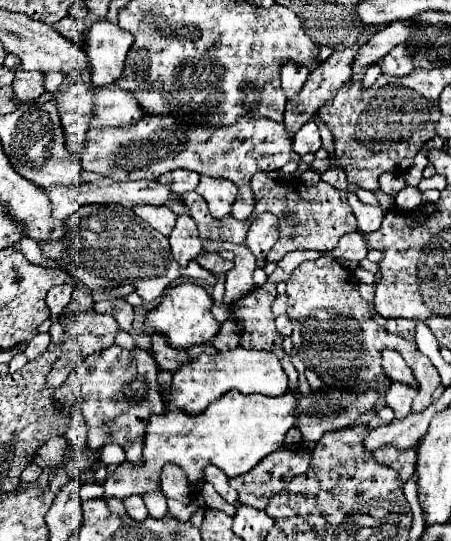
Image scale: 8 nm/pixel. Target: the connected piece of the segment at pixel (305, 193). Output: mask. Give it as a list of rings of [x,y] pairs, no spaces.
[[[267,173],[253,175],[253,191],[259,199],[257,213],[263,211],[275,211],[280,221],[280,235],[277,245],[267,253],[265,261],[281,261],[285,253],[295,249],[317,249],[317,251],[331,251],[339,239],[345,233],[357,231],[355,215],[347,201],[347,191],[333,189],[329,183],[319,181],[317,185],[303,185],[301,181],[295,181],[293,185],[279,185],[271,183],[271,177]]]

